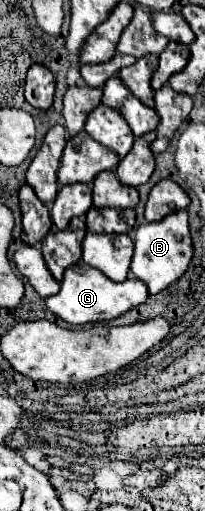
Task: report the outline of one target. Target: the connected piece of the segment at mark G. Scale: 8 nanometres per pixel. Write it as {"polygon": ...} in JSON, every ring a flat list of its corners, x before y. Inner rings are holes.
{"polygon":[[79,261,65,271,63,281,61,281,61,291,53,297,47,297,45,303,63,321,73,323,73,325,83,325,89,321,115,319,115,317,127,313,131,307,145,303,147,297,149,297,149,291,143,281,127,279,123,283,115,283,107,275,103,275,99,269]]}

